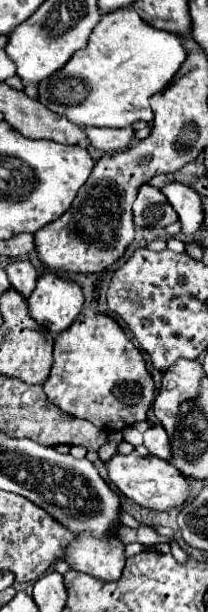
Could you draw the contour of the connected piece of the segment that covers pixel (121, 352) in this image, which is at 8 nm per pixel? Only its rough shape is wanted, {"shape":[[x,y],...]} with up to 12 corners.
{"shape":[[107,314],[55,338],[43,390],[103,432],[147,418],[155,384]]}

